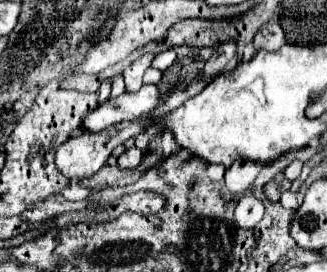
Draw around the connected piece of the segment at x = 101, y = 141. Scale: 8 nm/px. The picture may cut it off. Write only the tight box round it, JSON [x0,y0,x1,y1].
[55,122,141,180]

